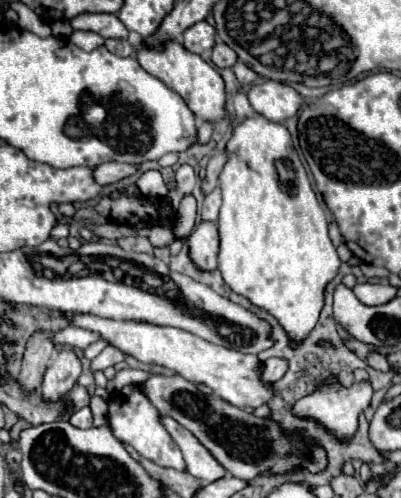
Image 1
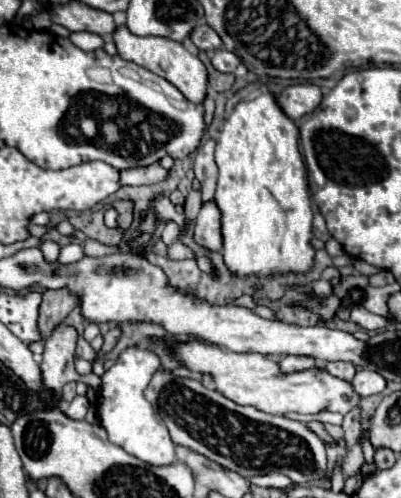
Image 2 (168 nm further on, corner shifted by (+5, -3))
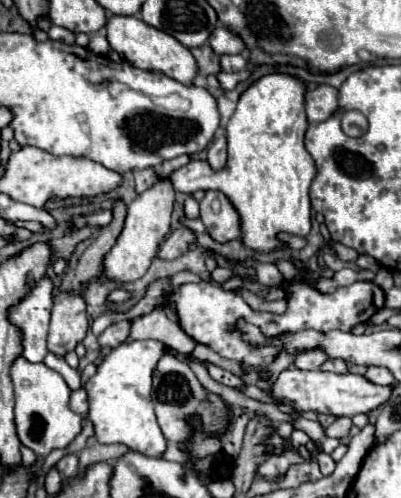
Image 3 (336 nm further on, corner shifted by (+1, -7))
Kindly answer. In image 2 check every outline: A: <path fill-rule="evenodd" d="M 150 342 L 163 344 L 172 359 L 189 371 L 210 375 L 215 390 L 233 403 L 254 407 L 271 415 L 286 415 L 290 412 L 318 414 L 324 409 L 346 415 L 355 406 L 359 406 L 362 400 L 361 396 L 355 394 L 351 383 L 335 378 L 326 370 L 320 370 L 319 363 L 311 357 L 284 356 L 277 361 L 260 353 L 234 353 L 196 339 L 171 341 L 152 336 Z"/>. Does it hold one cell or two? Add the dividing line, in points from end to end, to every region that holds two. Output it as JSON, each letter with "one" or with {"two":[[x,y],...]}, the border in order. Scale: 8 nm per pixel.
{"A":{"two":[[278,361],[279,369],[283,373],[318,366]]}}

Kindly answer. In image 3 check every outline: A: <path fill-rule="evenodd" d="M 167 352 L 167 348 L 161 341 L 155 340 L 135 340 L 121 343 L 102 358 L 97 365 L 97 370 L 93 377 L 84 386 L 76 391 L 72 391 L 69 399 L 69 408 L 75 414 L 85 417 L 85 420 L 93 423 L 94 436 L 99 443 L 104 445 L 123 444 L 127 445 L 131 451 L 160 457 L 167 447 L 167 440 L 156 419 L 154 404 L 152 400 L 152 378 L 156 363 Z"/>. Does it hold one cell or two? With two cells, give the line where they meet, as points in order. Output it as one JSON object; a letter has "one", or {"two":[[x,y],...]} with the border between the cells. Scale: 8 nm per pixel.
{"A":{"two":[[84,386],[87,394],[85,416]]}}

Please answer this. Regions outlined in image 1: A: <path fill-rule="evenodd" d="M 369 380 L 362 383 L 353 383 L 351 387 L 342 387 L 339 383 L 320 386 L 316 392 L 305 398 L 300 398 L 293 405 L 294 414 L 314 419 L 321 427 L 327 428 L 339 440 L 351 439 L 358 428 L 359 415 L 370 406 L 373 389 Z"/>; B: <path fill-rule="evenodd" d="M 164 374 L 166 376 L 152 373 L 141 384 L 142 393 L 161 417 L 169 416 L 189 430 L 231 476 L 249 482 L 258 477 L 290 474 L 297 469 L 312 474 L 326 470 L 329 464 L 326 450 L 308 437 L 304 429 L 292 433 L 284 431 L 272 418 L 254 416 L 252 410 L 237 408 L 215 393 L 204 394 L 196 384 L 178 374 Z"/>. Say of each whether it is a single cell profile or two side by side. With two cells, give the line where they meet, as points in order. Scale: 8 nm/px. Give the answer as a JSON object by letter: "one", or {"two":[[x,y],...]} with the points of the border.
{"A":"one","B":"one"}

